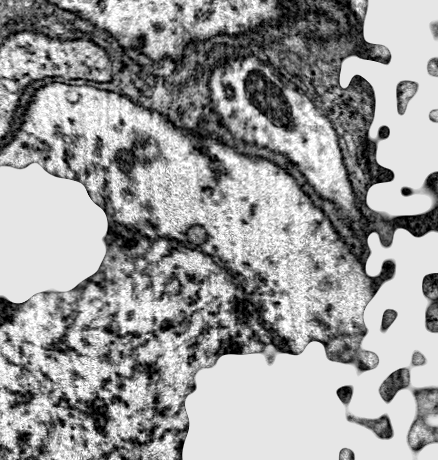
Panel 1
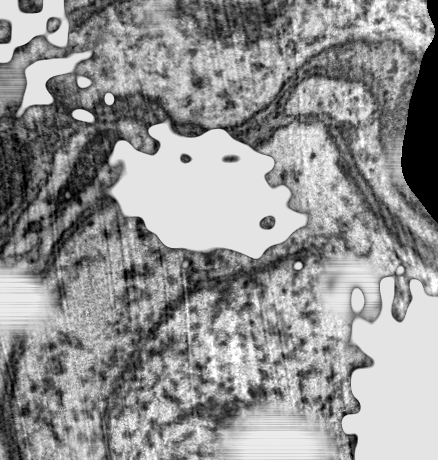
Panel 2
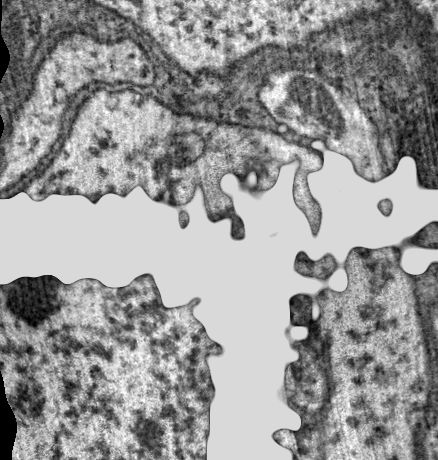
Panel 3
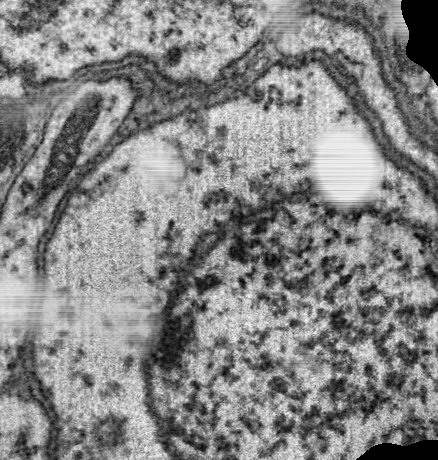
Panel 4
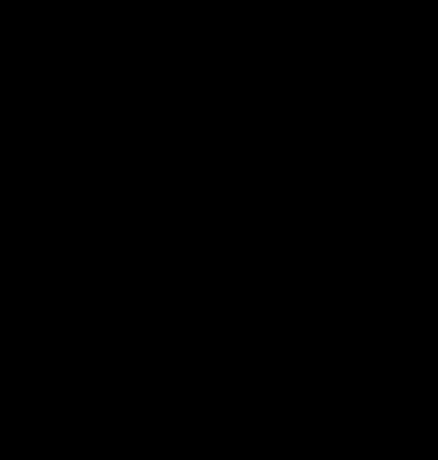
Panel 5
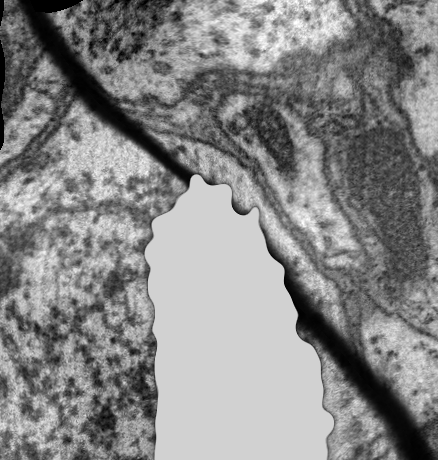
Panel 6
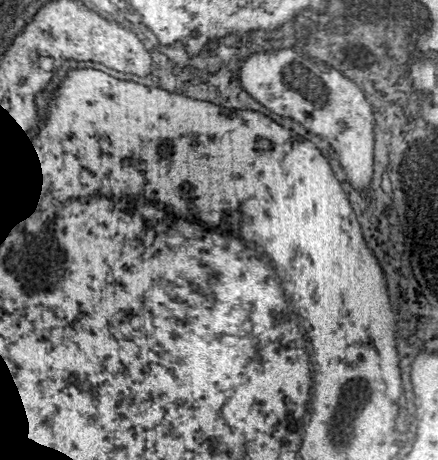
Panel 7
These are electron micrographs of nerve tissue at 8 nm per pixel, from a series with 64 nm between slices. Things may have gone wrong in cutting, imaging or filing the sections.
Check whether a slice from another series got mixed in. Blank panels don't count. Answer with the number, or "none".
none

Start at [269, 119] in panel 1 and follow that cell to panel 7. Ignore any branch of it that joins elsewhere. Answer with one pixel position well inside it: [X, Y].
[291, 85]

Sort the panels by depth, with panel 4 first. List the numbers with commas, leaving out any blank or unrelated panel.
4, 2, 6, 3, 1, 7

